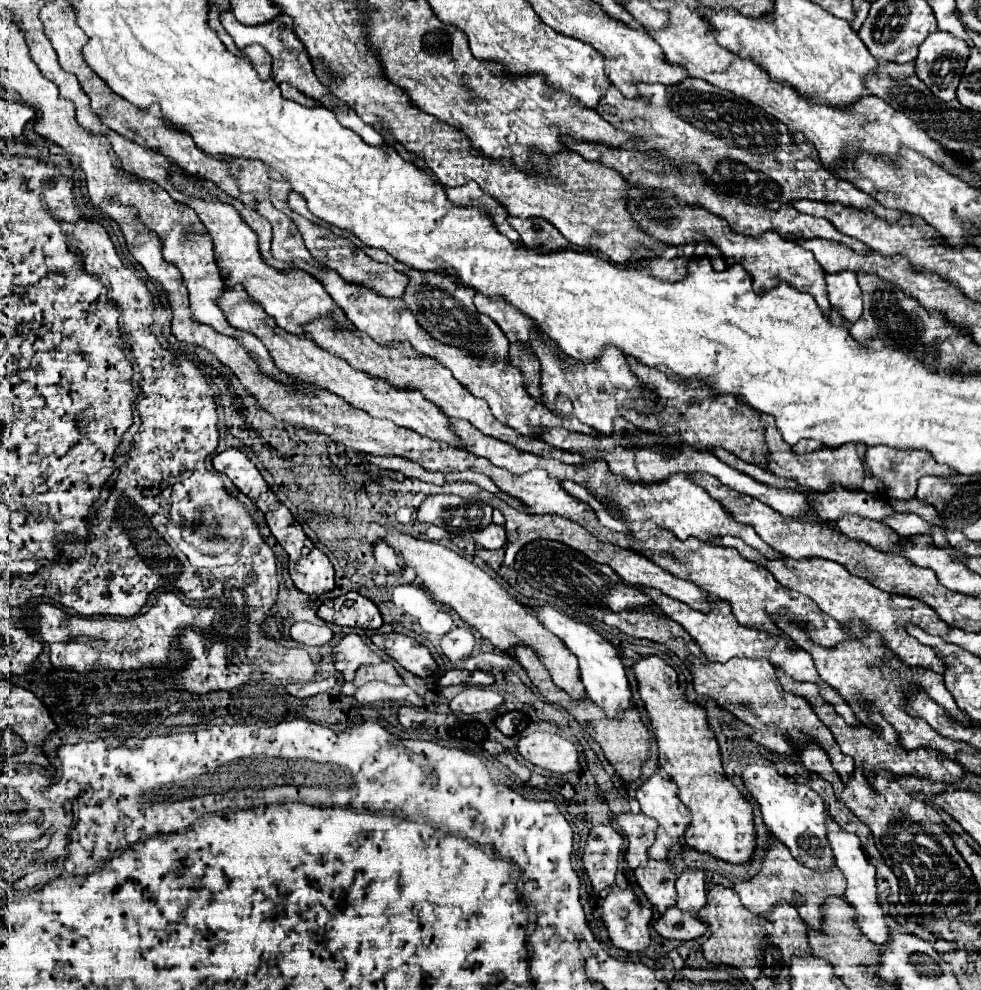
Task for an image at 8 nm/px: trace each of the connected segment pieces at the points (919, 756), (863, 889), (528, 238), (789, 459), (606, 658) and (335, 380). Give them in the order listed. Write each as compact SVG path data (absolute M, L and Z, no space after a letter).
M778 671L778 679L780 679L784 691L808 699L808 703L812 705L812 709L818 715L818 719L832 731L832 735L834 735L836 743L840 745L842 753L850 755L854 759L856 767L864 769L864 775L868 777L868 781L874 779L874 775L872 775L874 767L888 769L896 777L900 777L900 775L906 773L906 775L926 777L930 781L944 781L944 783L954 783L954 781L958 781L958 779L964 777L964 769L956 761L948 759L942 753L936 753L936 749L932 749L932 747L928 747L928 749L920 749L918 747L916 751L904 751L904 747L900 747L900 743L896 743L896 731L892 731L892 727L888 727L888 723L884 723L884 719L880 719L880 715L876 715L876 711L872 711L872 723L876 723L882 731L872 731L872 727L868 727L868 725L864 725L860 721L856 721L854 725L848 725L848 723L844 723L844 717L838 715L834 711L834 707L820 697L818 687L814 683L796 683L796 681L788 679L788 675L784 675L782 671Z
M838 831L838 833L830 833L828 841L830 841L830 847L832 847L834 857L836 857L836 867L844 873L844 877L848 881L848 889L846 889L844 899L856 909L858 925L860 925L862 933L872 943L876 943L880 949L884 949L890 941L890 927L886 925L884 909L880 907L880 903L876 899L876 869L874 869L874 865L866 859L866 855L860 847L860 839L856 835L846 833L846 831Z
M508 217L510 225L520 233L520 239L526 247L534 247L538 251L558 251L558 249L576 249L568 239L562 237L562 233L548 225L544 219L520 219L520 217Z
M758 413L762 423L764 423L764 435L766 435L766 445L768 445L768 469L778 475L778 477L786 477L786 479L794 479L800 485L806 485L814 491L828 491L828 487L832 483L840 483L842 487L862 487L864 481L864 465L856 453L856 445L854 443L844 443L844 447L832 449L832 447L822 447L816 449L812 453L806 455L796 455L792 451L792 447L788 443L782 441L778 429L774 427L774 423L768 423L768 417L764 413Z
M546 605L546 607L534 607L532 609L536 613L536 617L540 619L540 623L552 631L556 637L560 637L564 641L564 645L578 657L580 661L580 679L586 687L588 697L604 709L604 713L610 719L622 719L622 711L626 711L632 703L632 691L628 685L628 677L626 677L626 669L624 663L620 659L618 649L606 641L600 633L596 633L592 627L588 627L586 623L580 623L560 611L556 611L554 607Z
M226 287L224 295L220 295L220 299L216 299L216 301L220 303L220 307L232 327L244 329L244 331L256 335L266 345L266 349L270 351L270 355L280 371L284 371L296 379L302 379L304 383L322 387L322 389L342 397L352 407L366 411L372 417L390 419L402 427L414 429L420 435L460 447L460 439L454 435L454 431L448 423L448 417L434 403L428 403L428 399L424 399L424 395L420 395L420 391L396 389L386 379L362 375L362 371L356 371L346 361L324 351L322 347L316 347L316 343L312 343L310 337L288 335L284 329L276 327L274 319L268 319L268 315L264 315L264 309L260 307L260 303L254 303L254 299L248 299L248 293L244 291L244 287Z

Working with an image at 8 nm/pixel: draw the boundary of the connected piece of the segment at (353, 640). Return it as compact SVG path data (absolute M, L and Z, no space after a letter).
M350 633L346 635L334 649L334 667L344 675L344 681L352 681L354 673L360 665L370 665L370 663L380 663L382 659L362 641L360 635Z

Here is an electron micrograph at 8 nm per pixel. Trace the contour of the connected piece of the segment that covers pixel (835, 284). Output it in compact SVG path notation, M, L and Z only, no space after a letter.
M840 271L840 273L826 273L826 291L828 301L836 307L846 321L854 323L862 315L862 291L856 281L854 271Z

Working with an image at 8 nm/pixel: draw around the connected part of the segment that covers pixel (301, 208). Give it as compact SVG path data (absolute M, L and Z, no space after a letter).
M290 191L290 193L288 193L288 207L290 207L292 211L296 211L298 215L306 217L308 221L312 221L312 219L314 219L314 215L312 215L312 213L308 211L308 207L306 207L304 197L302 197L302 195L298 195L298 193L294 193L294 191Z

